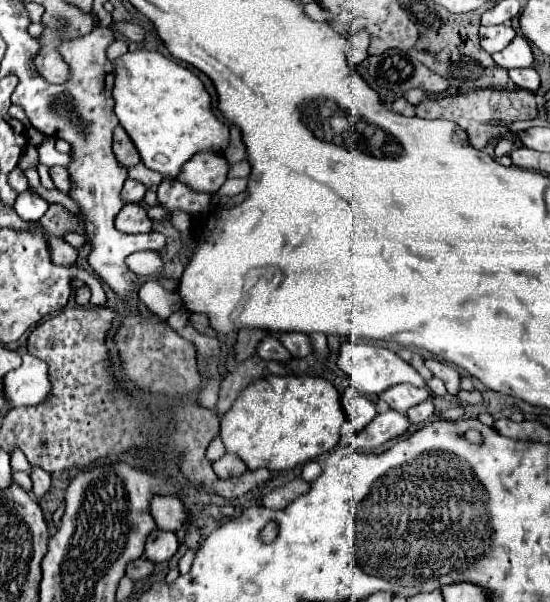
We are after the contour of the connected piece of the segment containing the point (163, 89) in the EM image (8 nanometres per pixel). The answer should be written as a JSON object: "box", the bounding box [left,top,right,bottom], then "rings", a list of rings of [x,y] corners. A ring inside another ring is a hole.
{"box":[115,51,229,181],"rings":[[[135,51],[125,53],[115,63],[115,115],[121,123],[121,127],[127,131],[131,141],[141,153],[141,161],[163,175],[163,179],[173,181],[179,177],[183,165],[197,153],[213,151],[213,153],[225,153],[229,147],[229,127],[217,119],[213,107],[211,107],[211,95],[205,91],[203,83],[193,75],[187,67],[163,57],[157,51]]]}

